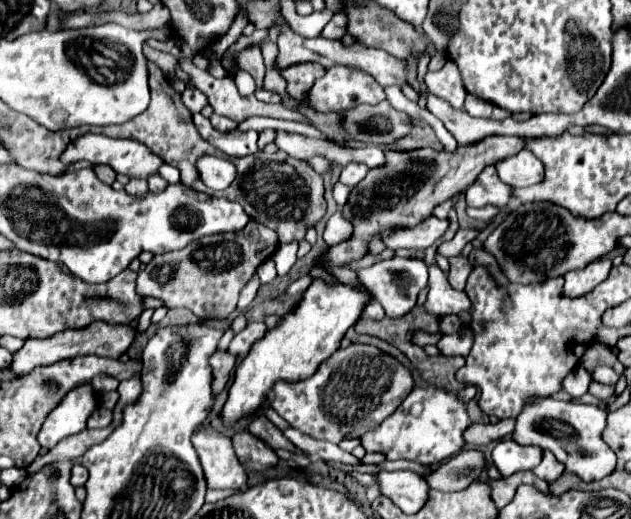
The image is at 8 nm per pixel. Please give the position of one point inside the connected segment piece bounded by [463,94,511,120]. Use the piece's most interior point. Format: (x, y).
(475, 106)

